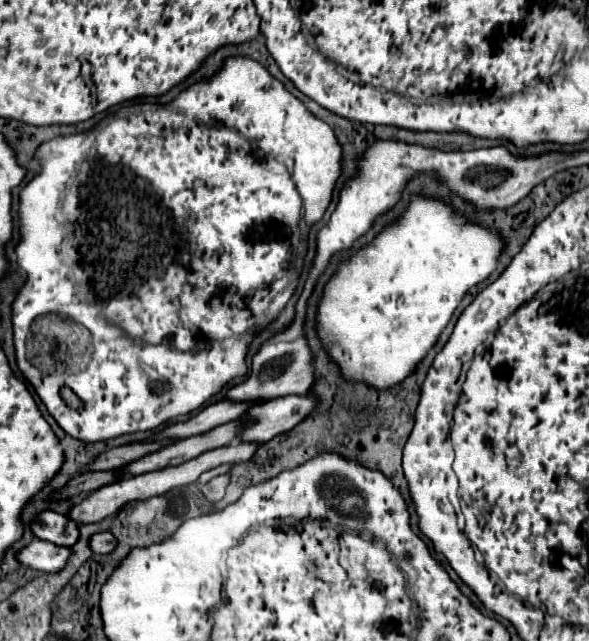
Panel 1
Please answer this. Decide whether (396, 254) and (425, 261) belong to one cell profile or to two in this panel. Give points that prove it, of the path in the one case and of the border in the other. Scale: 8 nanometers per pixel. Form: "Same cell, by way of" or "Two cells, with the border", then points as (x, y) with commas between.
Same cell, by way of (412, 257)

